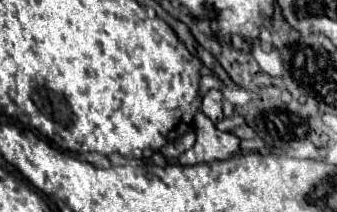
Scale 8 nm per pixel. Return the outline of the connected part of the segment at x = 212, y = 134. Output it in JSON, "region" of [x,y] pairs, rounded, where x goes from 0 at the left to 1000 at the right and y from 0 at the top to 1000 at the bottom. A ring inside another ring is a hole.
{"region":[[[599,524],[576,542],[576,627],[582,627],[576,693],[546,712],[528,741],[540,778],[582,778],[605,759],[677,750],[712,703],[712,656],[694,646],[688,627],[647,618],[635,580]]]}

